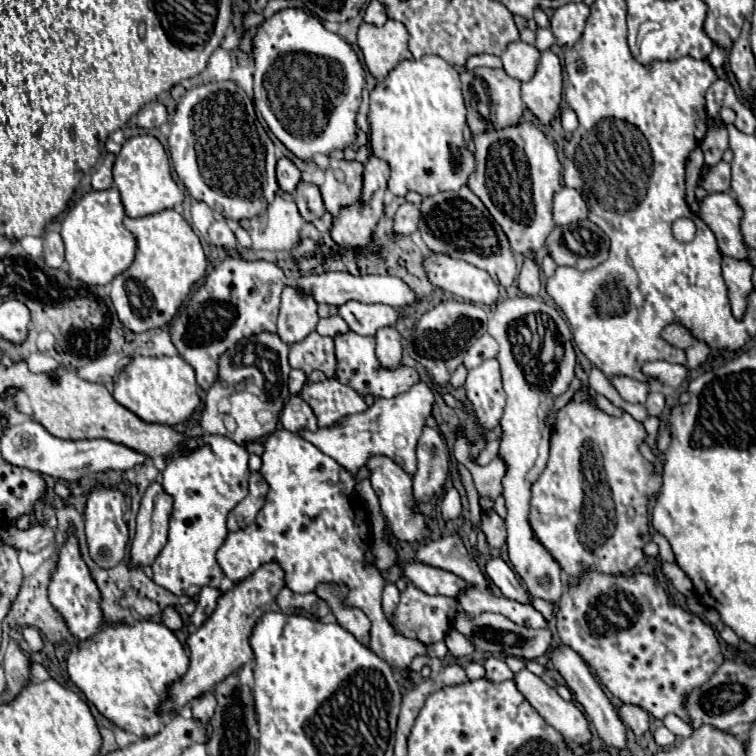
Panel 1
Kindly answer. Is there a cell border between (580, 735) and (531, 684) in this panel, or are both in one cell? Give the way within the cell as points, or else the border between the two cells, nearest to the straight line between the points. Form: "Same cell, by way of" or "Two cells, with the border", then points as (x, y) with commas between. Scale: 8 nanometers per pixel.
Same cell, by way of (546, 698)

